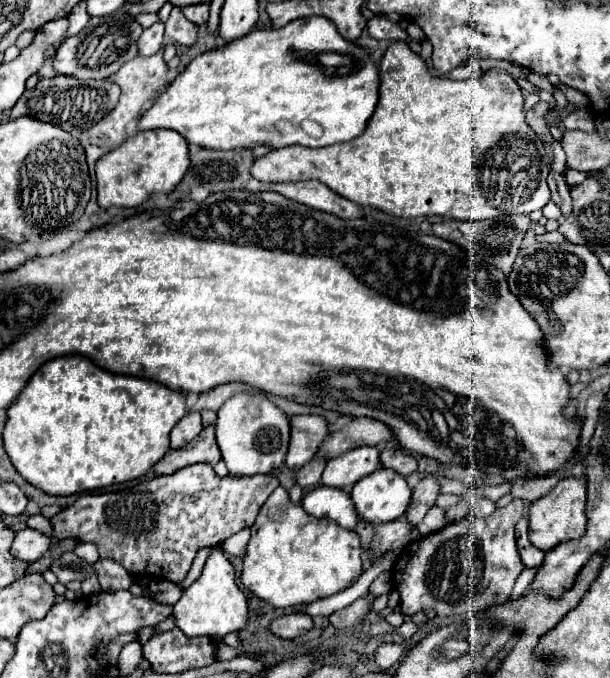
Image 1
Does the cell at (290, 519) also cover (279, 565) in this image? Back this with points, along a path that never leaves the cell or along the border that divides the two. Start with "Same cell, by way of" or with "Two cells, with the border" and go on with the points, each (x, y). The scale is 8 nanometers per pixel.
Same cell, by way of (280, 538), (268, 551)

